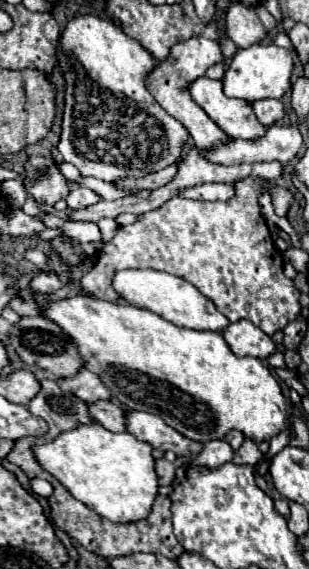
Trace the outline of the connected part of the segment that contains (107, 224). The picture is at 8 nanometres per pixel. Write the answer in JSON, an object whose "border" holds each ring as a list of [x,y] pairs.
{"border":[[[102,218],[102,220],[98,222],[98,228],[100,228],[104,240],[108,242],[108,240],[114,236],[114,230],[118,228],[118,224],[116,224],[116,220],[112,220],[112,218]]]}

